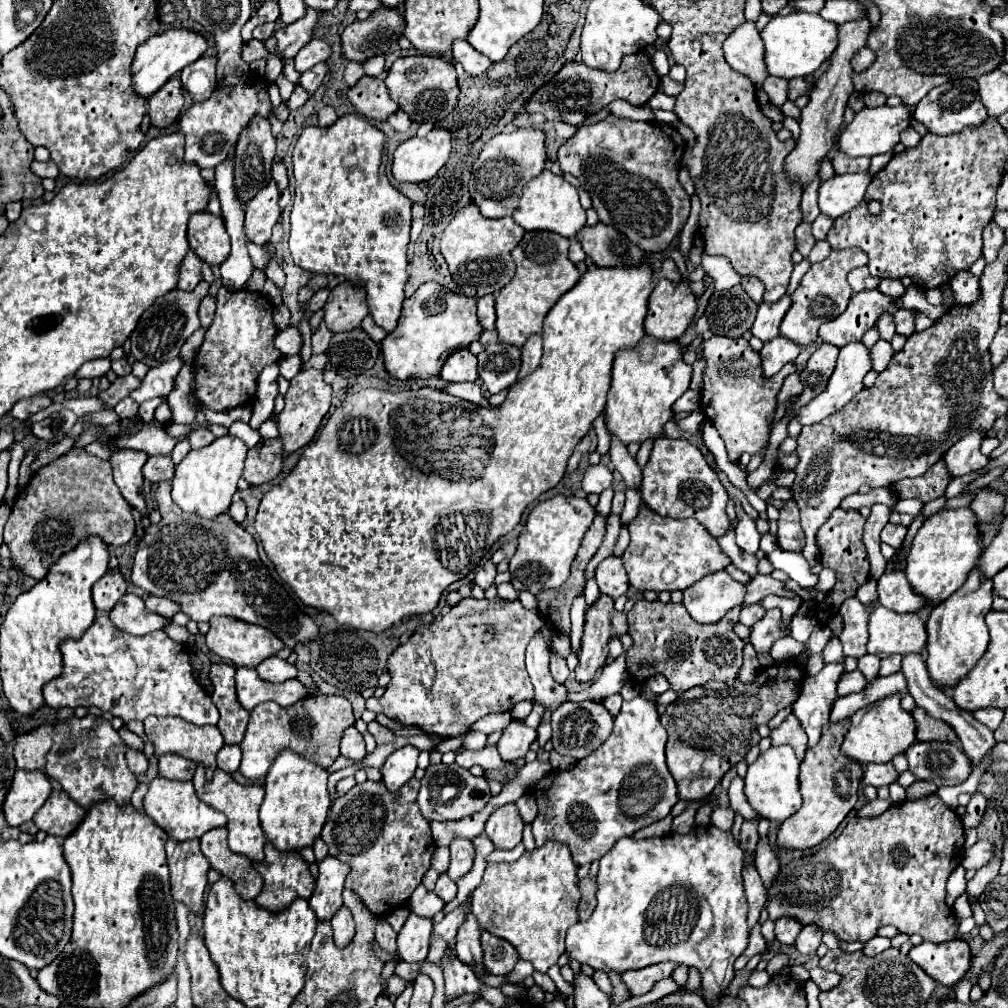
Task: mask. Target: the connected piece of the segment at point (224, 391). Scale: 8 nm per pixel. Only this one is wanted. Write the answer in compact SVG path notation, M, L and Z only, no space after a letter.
M226 287L218 289L214 321L192 363L196 377L194 395L206 409L226 411L250 403L254 399L260 371L282 357L272 347L272 335L278 331L272 321L272 309L272 303L262 293L244 289L228 291Z

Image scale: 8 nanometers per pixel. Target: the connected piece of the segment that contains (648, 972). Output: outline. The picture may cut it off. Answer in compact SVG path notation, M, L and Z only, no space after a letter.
M656 963L650 967L638 969L638 971L626 971L622 975L622 981L626 983L626 987L632 995L644 995L654 987L654 983L670 977L674 967L676 967L676 963Z

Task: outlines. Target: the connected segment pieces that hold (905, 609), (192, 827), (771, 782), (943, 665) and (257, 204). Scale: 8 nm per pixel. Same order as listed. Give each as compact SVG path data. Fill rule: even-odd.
M902 571L882 575L878 579L878 603L896 613L918 613L924 609L924 597L912 591L906 575ZM882 589L882 593L880 593Z
M164 777L152 779L152 783L148 785L148 793L144 797L144 811L156 821L158 827L162 827L168 833L168 837L176 841L198 839L208 829L226 825L226 815L222 815L218 809L210 807L208 803L196 797L192 781L172 781Z
M778 745L778 747L770 747L768 751L760 753L758 759L746 771L744 795L746 795L748 803L752 805L752 809L764 819L782 823L784 819L792 817L802 805L802 797L800 797L800 791L798 791L796 755L794 755L792 747Z
M974 567L966 579L966 583L946 601L936 605L926 621L928 631L928 659L926 667L930 673L930 679L938 685L938 689L947 692L960 683L978 663L980 653L986 651L990 643L988 627L984 623L986 613L992 609L992 579L984 579Z
M270 181L264 189L258 191L254 199L248 201L246 205L246 235L250 241L264 245L270 241L272 235L272 225L280 219L280 207L278 207L280 191L274 181Z

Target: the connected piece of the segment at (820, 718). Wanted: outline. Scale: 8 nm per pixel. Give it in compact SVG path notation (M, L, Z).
M842 663L826 665L818 675L806 677L802 683L800 697L794 703L794 711L808 735L808 749L812 749L828 725L828 715L832 711L832 703L836 701L836 683L844 673Z

